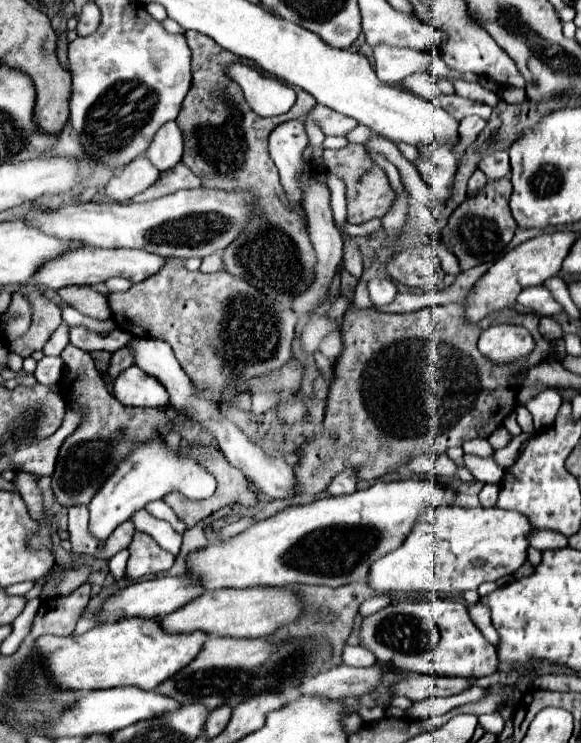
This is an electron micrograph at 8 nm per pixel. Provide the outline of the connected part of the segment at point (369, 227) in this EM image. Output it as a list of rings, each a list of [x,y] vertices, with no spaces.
[[[369,220],[365,224],[352,225],[348,221],[343,224],[345,233],[352,237],[367,236],[373,234],[377,228],[381,228],[381,220]]]

